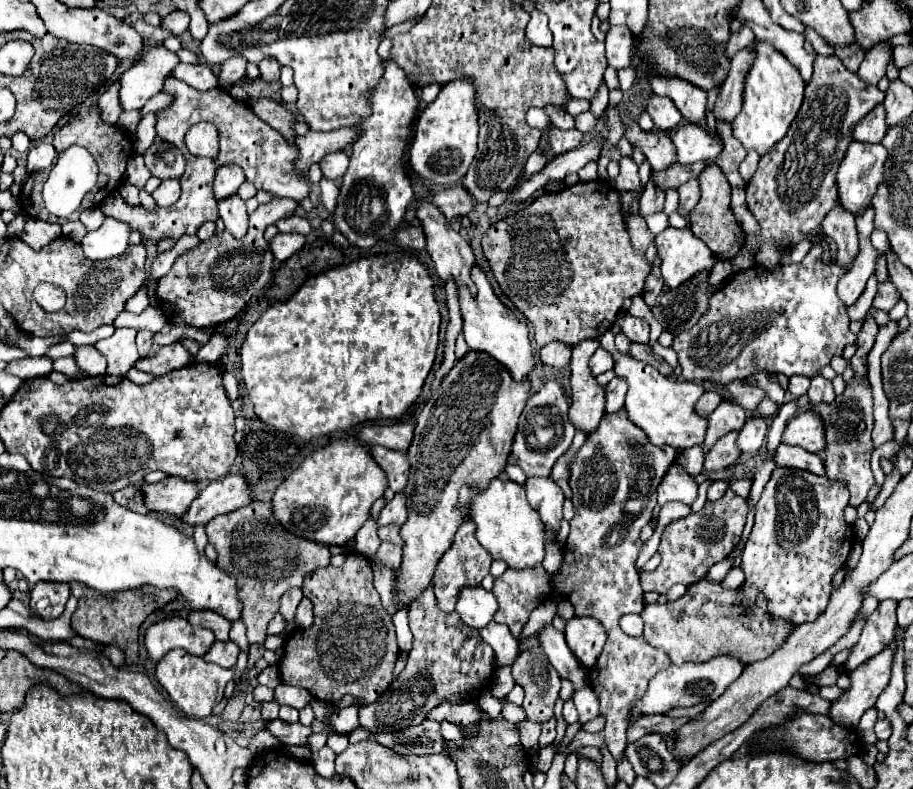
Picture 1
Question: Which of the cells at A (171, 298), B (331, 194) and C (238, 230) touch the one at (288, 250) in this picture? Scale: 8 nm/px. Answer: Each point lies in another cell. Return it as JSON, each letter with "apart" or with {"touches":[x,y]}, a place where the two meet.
{"A":{"touches":[271,253]},"B":"apart","C":"apart"}

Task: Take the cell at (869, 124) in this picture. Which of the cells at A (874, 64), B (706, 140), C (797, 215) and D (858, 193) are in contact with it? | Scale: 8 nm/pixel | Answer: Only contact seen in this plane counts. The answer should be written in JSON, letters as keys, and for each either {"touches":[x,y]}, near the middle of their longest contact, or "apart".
{"A":"apart","B":"apart","C":{"touches":[863,118]},"D":{"touches":[866,142]}}

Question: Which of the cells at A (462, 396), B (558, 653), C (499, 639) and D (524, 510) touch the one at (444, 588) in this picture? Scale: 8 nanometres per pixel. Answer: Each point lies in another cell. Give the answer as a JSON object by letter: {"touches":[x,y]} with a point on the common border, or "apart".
{"A":{"touches":[448,549]},"B":"apart","C":"apart","D":{"touches":[477,538]}}

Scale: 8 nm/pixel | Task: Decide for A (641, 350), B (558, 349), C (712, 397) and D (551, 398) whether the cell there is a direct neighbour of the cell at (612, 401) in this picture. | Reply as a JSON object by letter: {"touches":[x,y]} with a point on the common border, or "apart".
{"A":"apart","B":"apart","C":"apart","D":"apart"}

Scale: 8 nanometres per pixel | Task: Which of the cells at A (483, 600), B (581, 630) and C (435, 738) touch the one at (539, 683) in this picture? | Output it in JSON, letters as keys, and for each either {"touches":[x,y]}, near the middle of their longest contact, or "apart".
{"A":"apart","B":"apart","C":"apart"}

